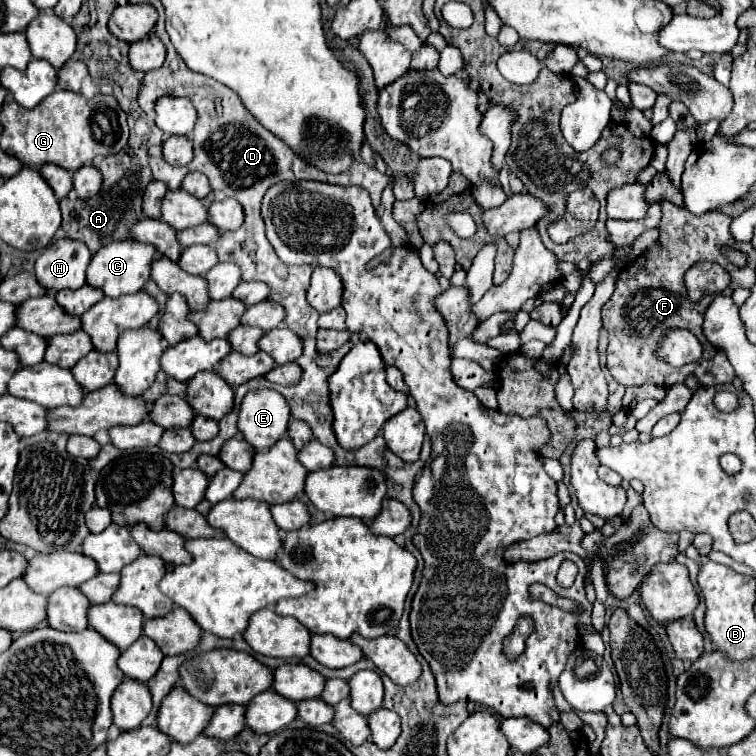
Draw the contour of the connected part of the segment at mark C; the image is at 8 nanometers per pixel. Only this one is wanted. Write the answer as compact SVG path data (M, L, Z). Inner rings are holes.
M125 239L125 241L115 241L109 243L107 247L99 249L89 267L87 267L87 285L101 289L107 297L121 297L121 295L131 295L137 293L145 287L145 283L151 277L151 261L155 259L155 247Z

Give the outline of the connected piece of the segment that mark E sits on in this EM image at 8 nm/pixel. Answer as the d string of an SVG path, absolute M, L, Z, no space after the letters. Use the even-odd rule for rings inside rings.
M249 391L239 407L239 431L257 453L267 451L287 433L289 417L289 405L277 391Z

